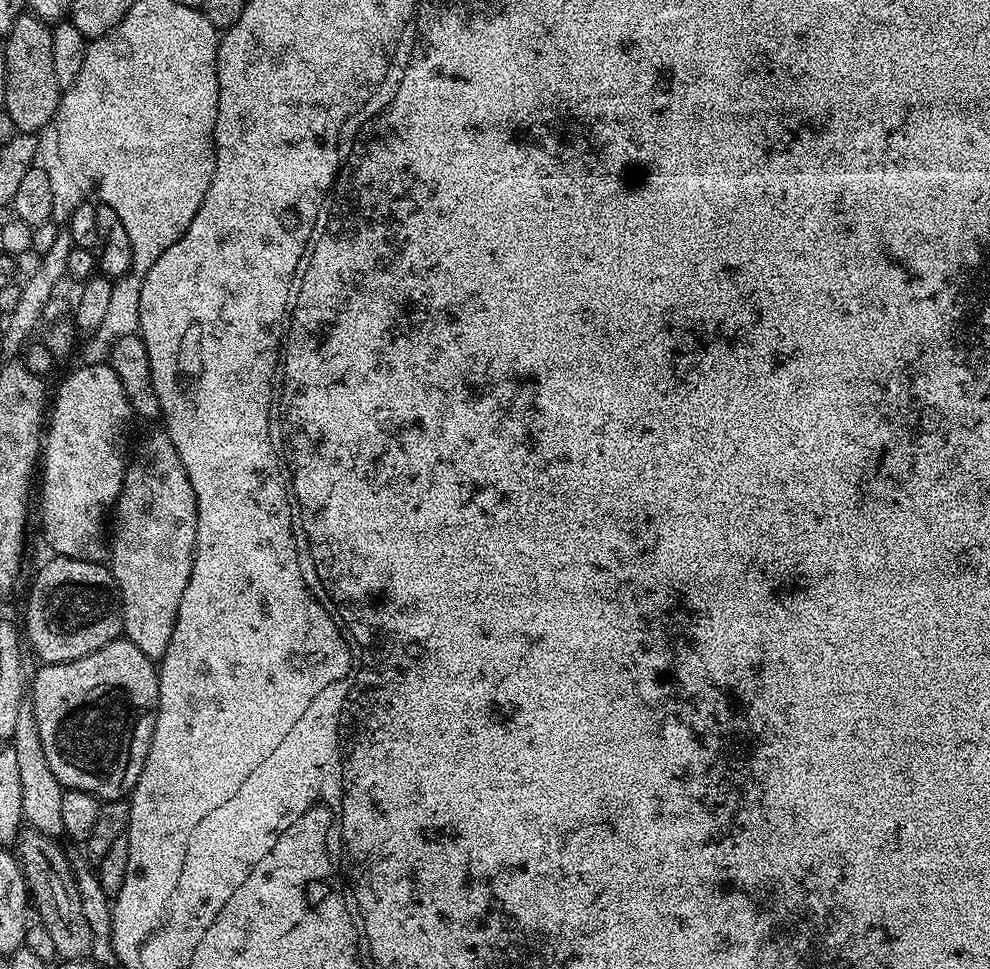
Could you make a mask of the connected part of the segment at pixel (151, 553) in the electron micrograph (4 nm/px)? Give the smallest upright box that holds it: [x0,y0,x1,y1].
[110,431,196,662]

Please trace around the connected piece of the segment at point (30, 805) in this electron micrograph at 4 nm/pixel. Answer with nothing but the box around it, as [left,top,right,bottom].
[10,707,64,838]

